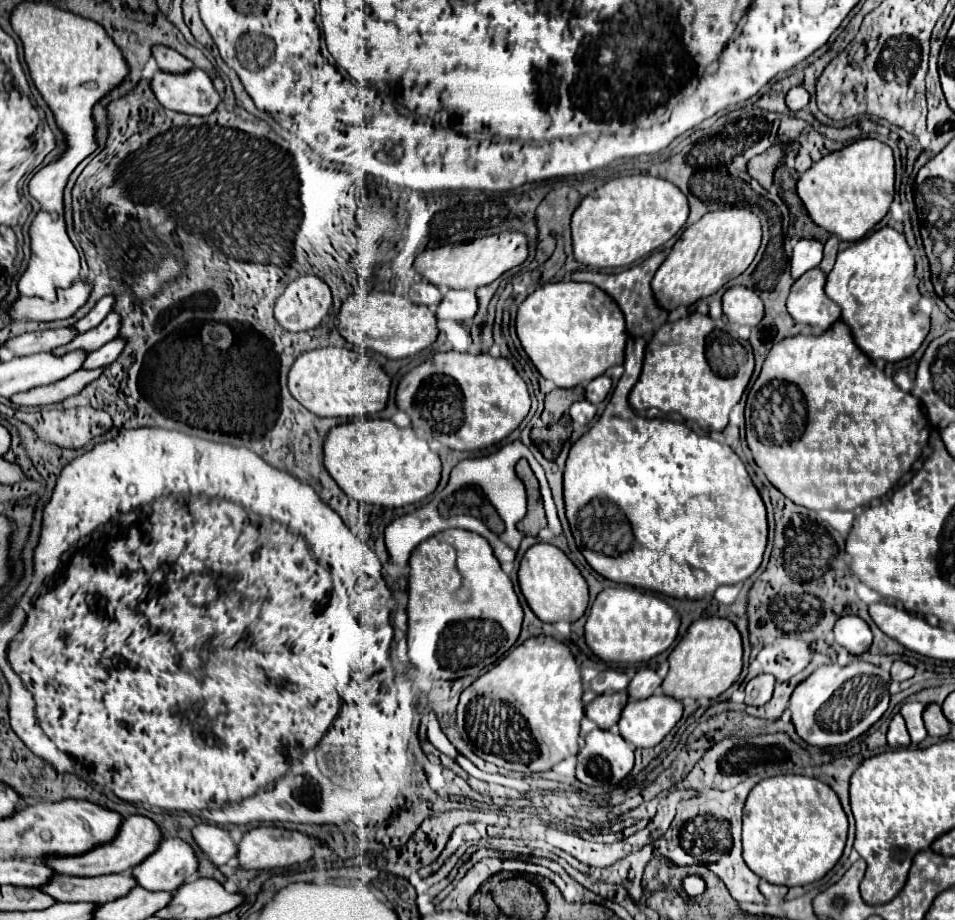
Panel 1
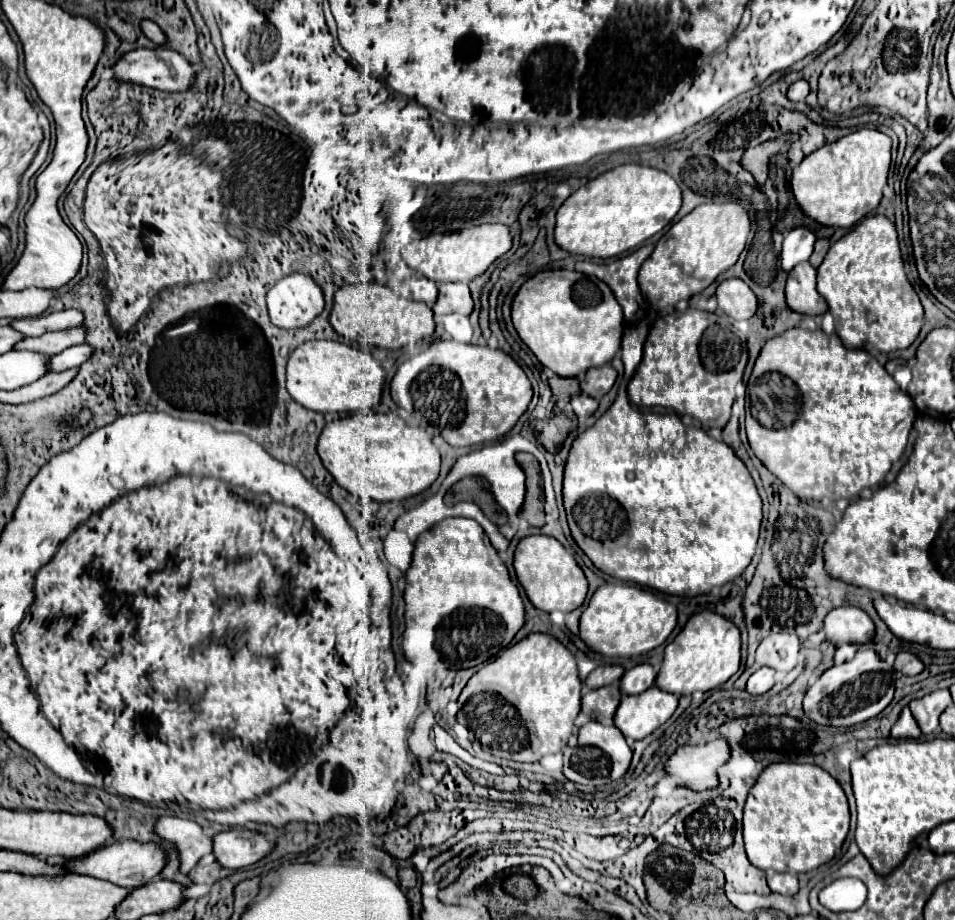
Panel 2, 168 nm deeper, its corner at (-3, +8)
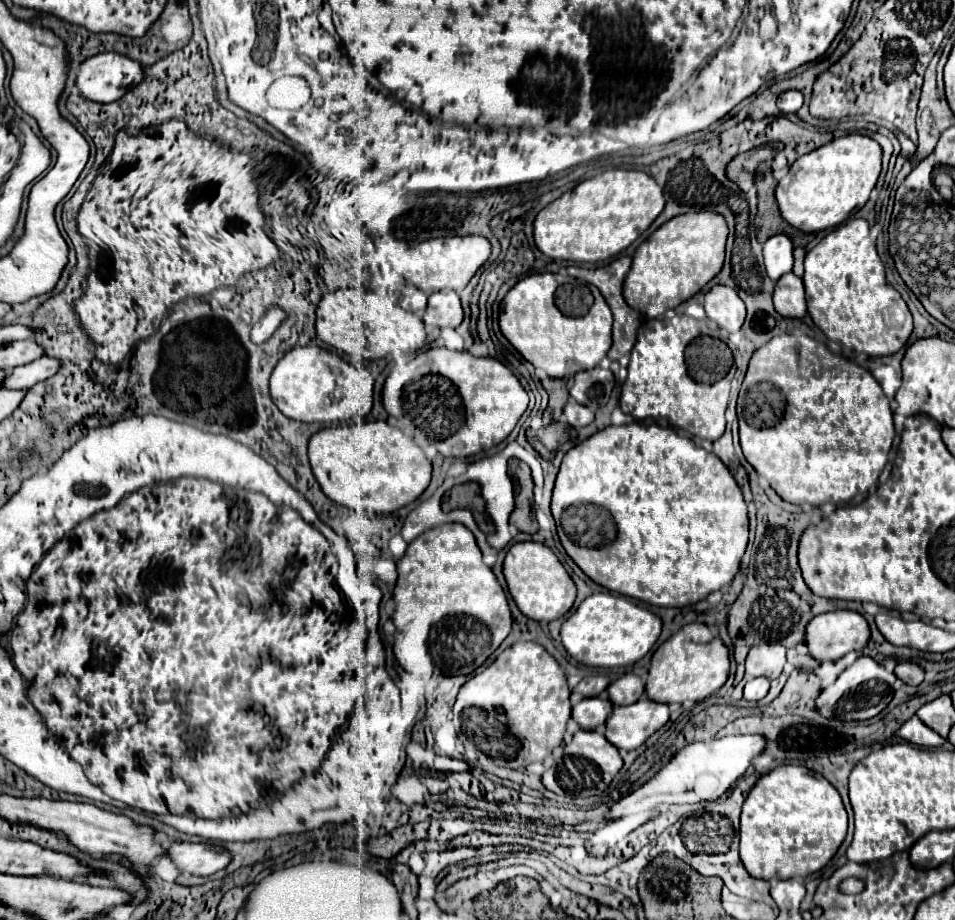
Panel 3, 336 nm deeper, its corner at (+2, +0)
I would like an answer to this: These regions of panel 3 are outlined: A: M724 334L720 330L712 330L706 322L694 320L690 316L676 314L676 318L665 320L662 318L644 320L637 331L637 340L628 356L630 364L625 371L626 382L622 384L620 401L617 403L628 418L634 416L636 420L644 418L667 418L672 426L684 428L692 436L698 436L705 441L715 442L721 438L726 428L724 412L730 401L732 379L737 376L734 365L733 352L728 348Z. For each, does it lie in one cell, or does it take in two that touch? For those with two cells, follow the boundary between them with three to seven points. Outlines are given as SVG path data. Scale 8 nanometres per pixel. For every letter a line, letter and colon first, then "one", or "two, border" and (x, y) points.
A: one

